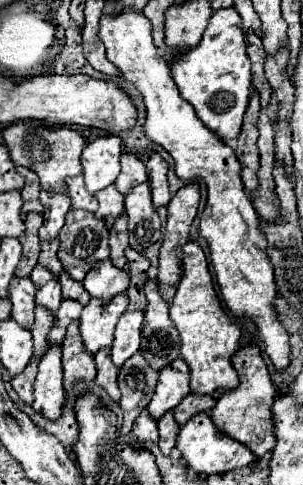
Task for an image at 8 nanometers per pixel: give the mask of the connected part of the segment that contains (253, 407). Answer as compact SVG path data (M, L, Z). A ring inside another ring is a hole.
M258 346L240 348L232 356L232 364L240 376L240 386L224 392L220 396L216 406L210 410L210 418L220 432L224 432L226 436L248 446L248 450L256 458L262 458L264 454L268 454L274 448L274 442L276 442L276 438L272 434L272 404L274 404L276 390L274 390L274 384L270 380L266 362L260 356Z

